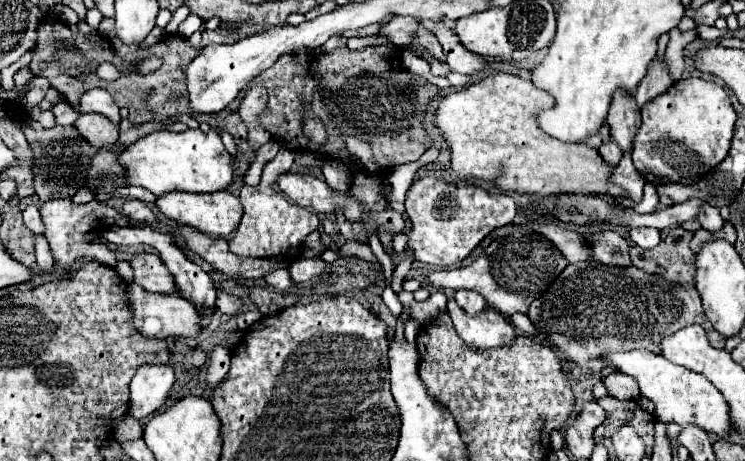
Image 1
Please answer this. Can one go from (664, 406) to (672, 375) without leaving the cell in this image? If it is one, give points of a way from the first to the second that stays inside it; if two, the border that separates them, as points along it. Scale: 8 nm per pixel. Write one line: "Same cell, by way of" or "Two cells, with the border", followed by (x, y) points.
Same cell, by way of (667, 390)

